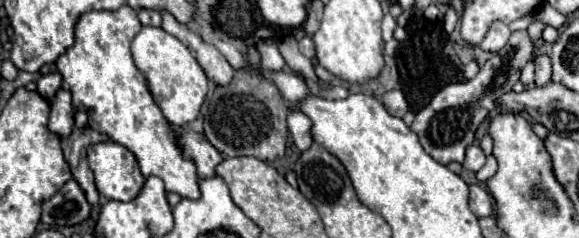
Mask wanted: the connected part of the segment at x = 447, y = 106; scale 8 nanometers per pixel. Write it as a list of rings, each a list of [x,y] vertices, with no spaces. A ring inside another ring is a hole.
[[[516,31],[512,33],[506,47],[494,53],[474,79],[450,83],[444,89],[440,89],[432,97],[432,101],[420,113],[416,113],[414,123],[410,125],[410,129],[420,137],[424,151],[444,165],[450,161],[464,163],[466,147],[472,145],[476,129],[494,109],[500,107],[500,97],[508,93],[512,85],[520,79],[520,71],[530,59],[532,59],[532,41],[528,39],[526,31]]]

